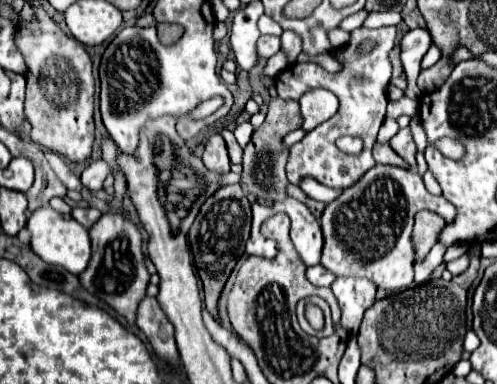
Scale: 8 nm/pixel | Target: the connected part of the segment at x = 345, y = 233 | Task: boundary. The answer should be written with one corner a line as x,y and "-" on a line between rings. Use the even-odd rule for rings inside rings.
374,165
356,185
346,189
338,199
334,199
330,205
326,205
320,223
324,233
324,251
322,251
322,265
332,271
334,275
350,275
350,277
368,277
378,287
394,291
404,289
412,283
414,271
414,255
412,255
412,223
414,215
422,209
436,211
446,221
452,221
456,215
456,209
444,199
428,193
422,183
422,175
416,169
400,169
394,165

